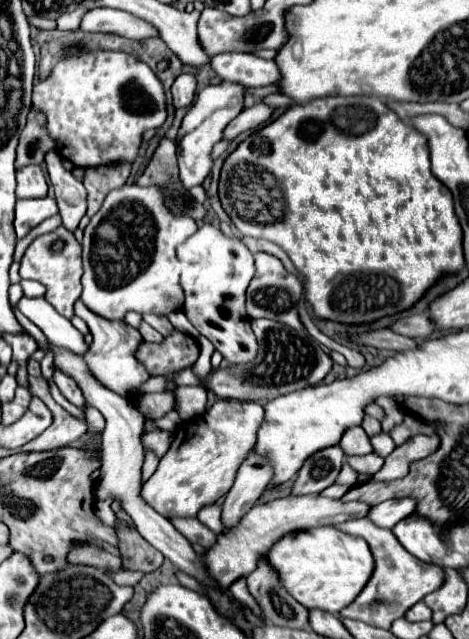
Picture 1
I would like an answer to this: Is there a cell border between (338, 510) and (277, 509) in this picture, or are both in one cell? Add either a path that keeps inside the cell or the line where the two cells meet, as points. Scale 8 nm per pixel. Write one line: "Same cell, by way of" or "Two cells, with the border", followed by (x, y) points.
Same cell, by way of (307, 511)

